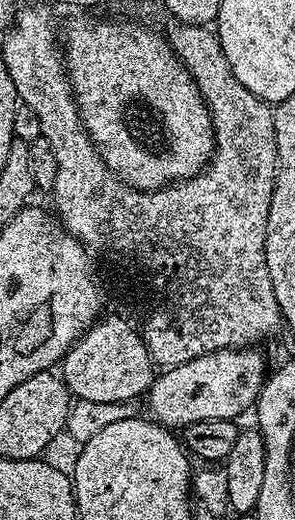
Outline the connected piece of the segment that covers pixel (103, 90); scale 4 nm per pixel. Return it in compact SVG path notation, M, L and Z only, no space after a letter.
M94 20L91 24L74 24L64 32L64 63L66 74L70 77L70 89L74 91L74 101L86 132L94 147L98 149L100 158L119 180L128 186L138 188L141 192L155 192L157 188L166 187L168 182L190 180L210 163L210 155L214 153L214 127L208 106L188 70L178 60L178 55L170 49L170 41L165 35L157 36L150 28L142 24L133 24L130 20Z

